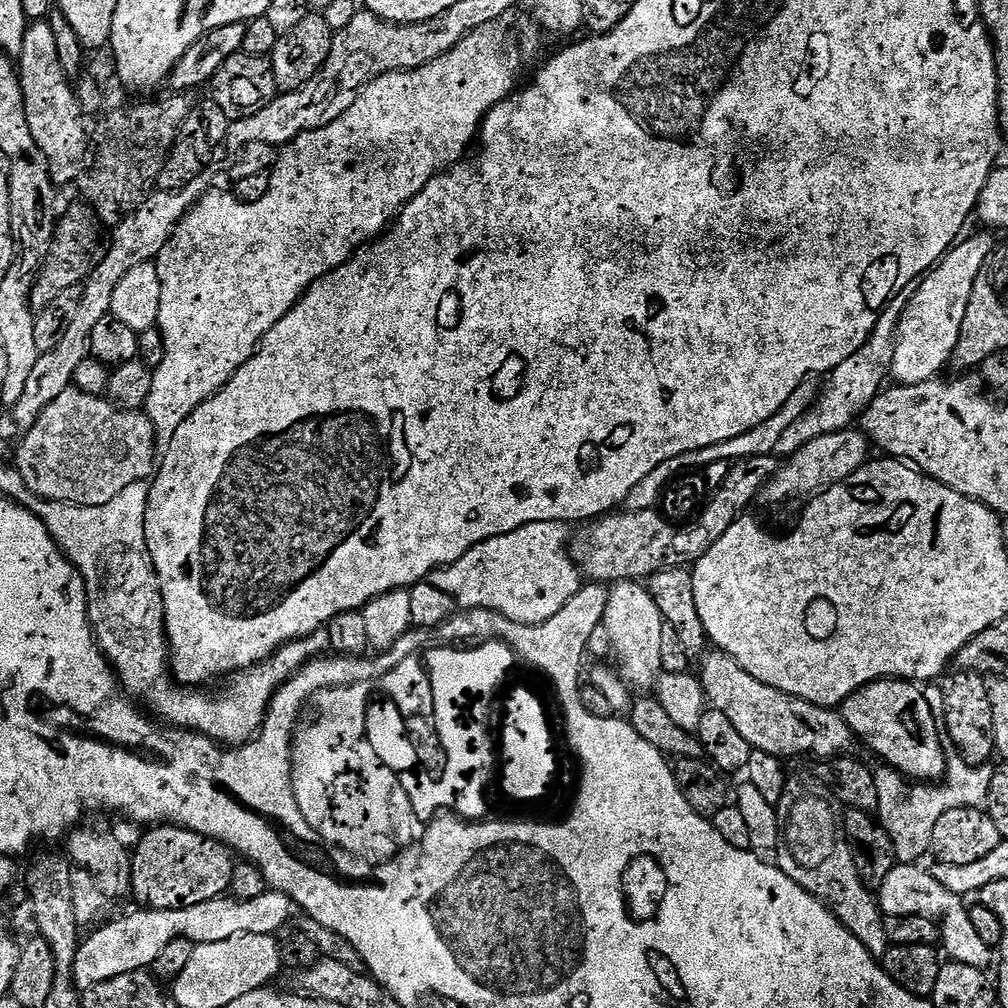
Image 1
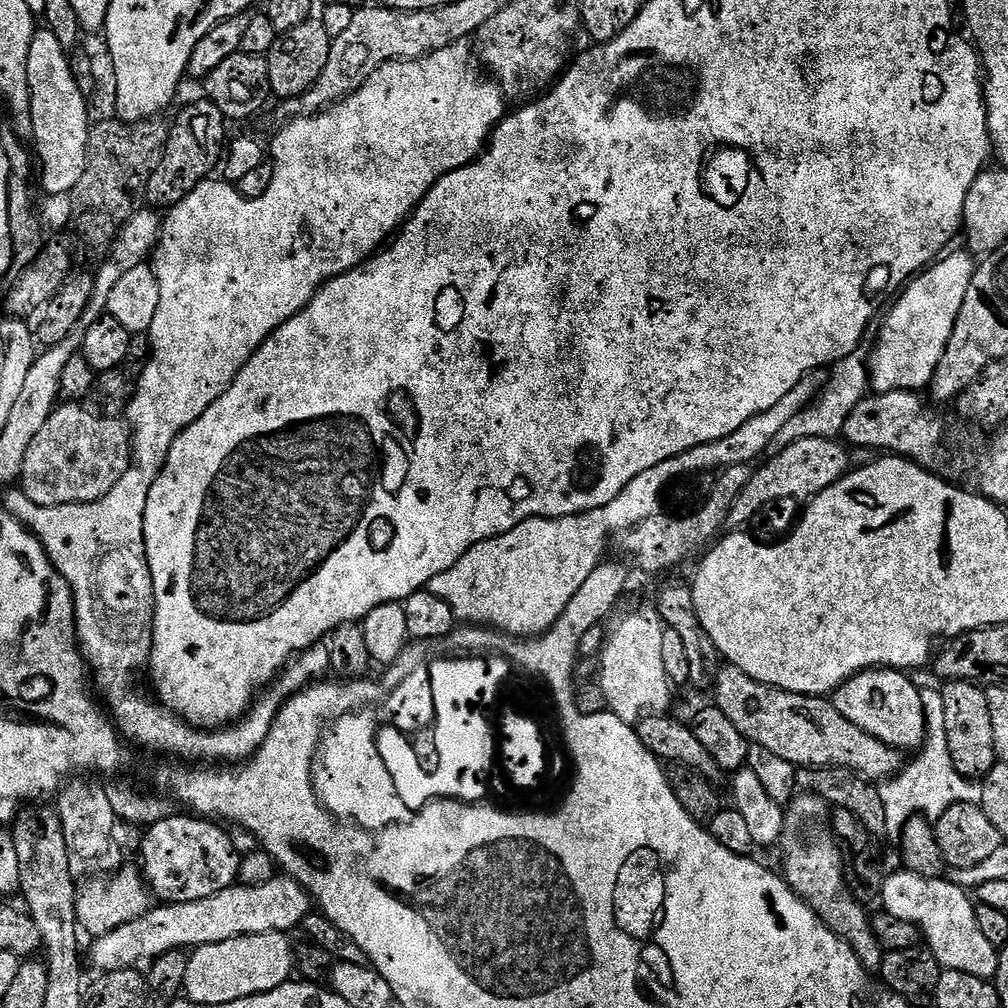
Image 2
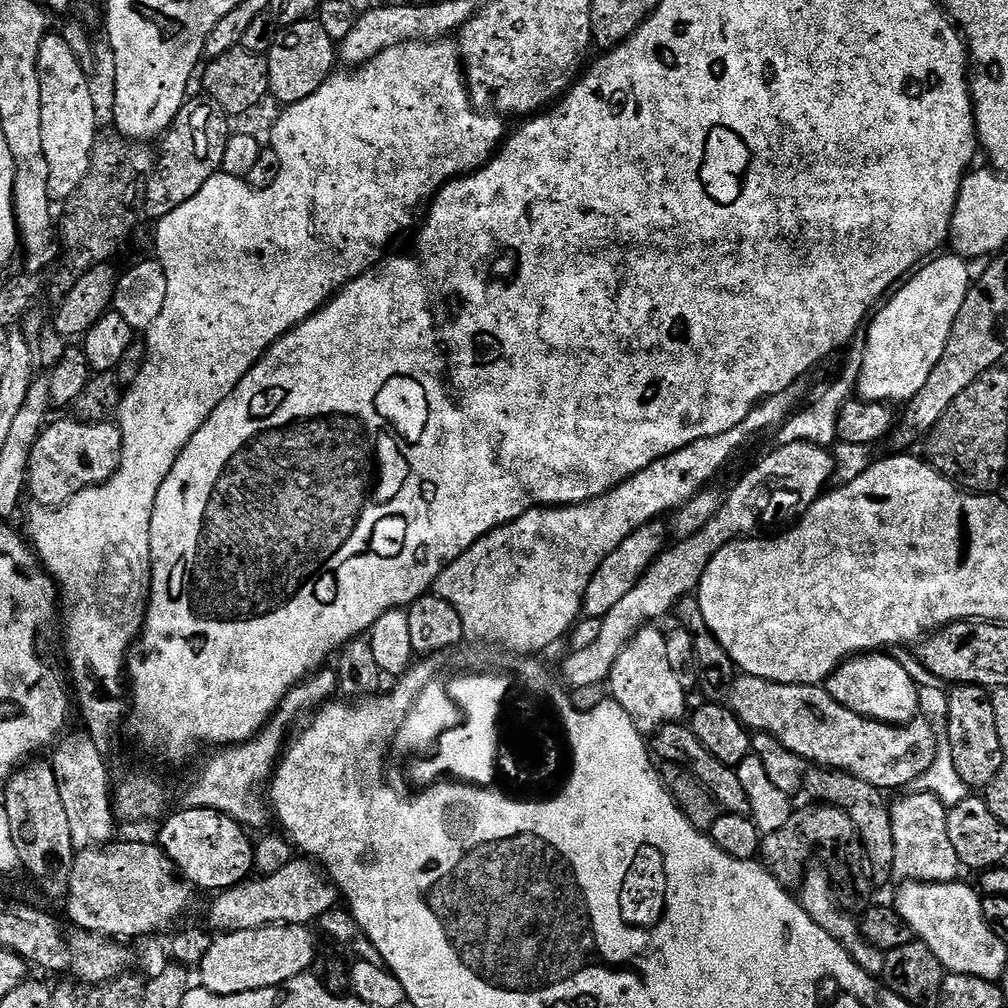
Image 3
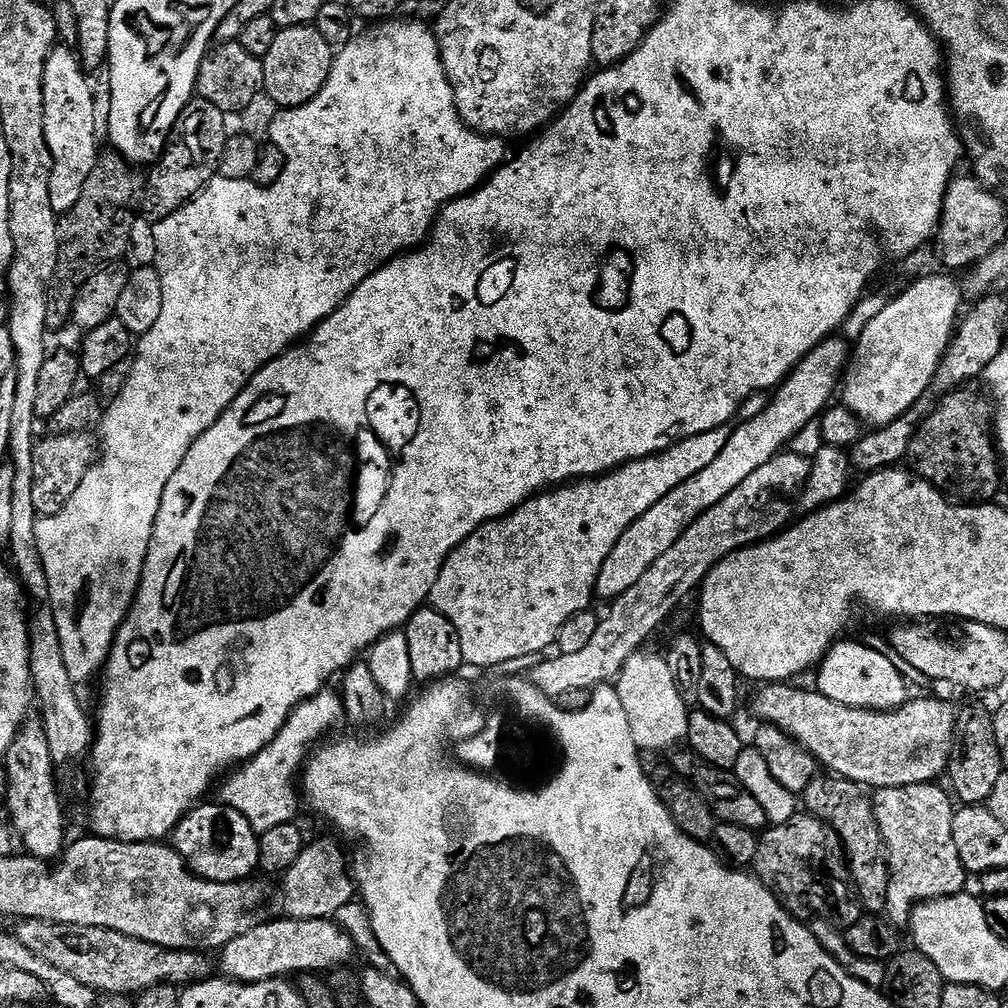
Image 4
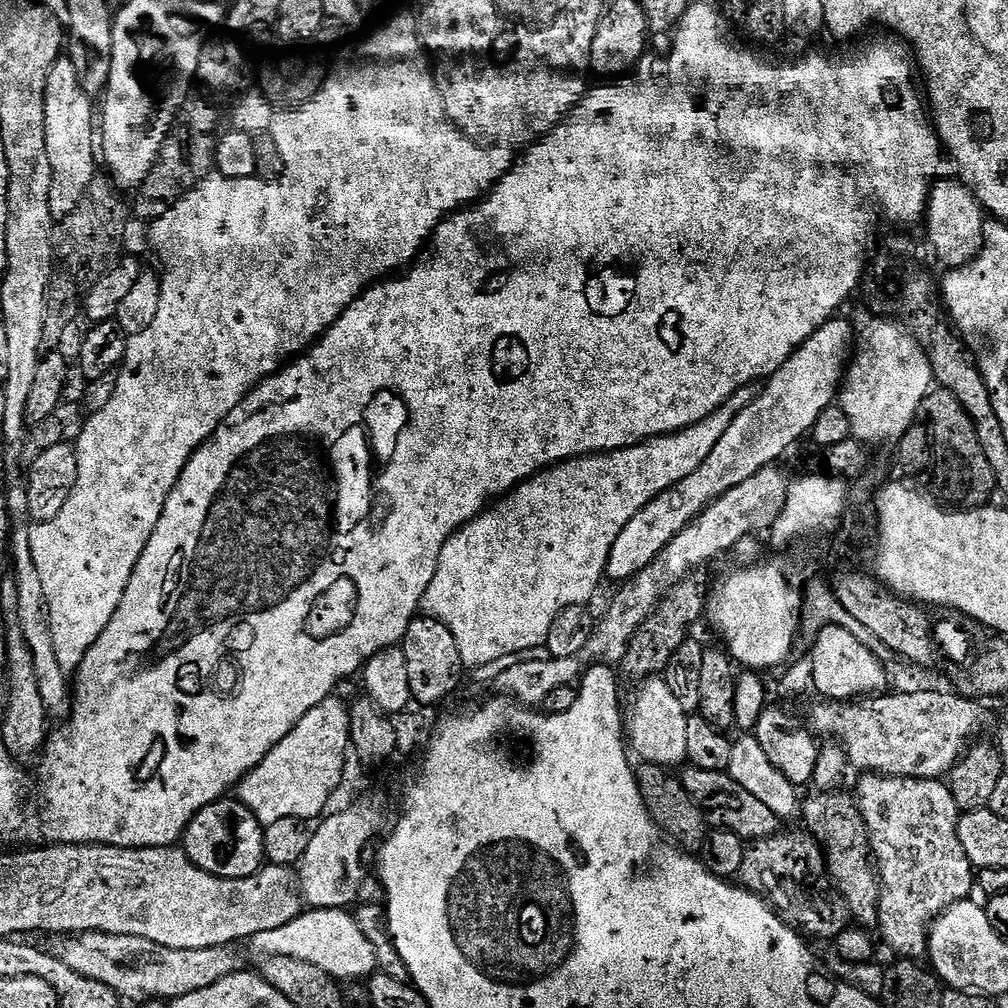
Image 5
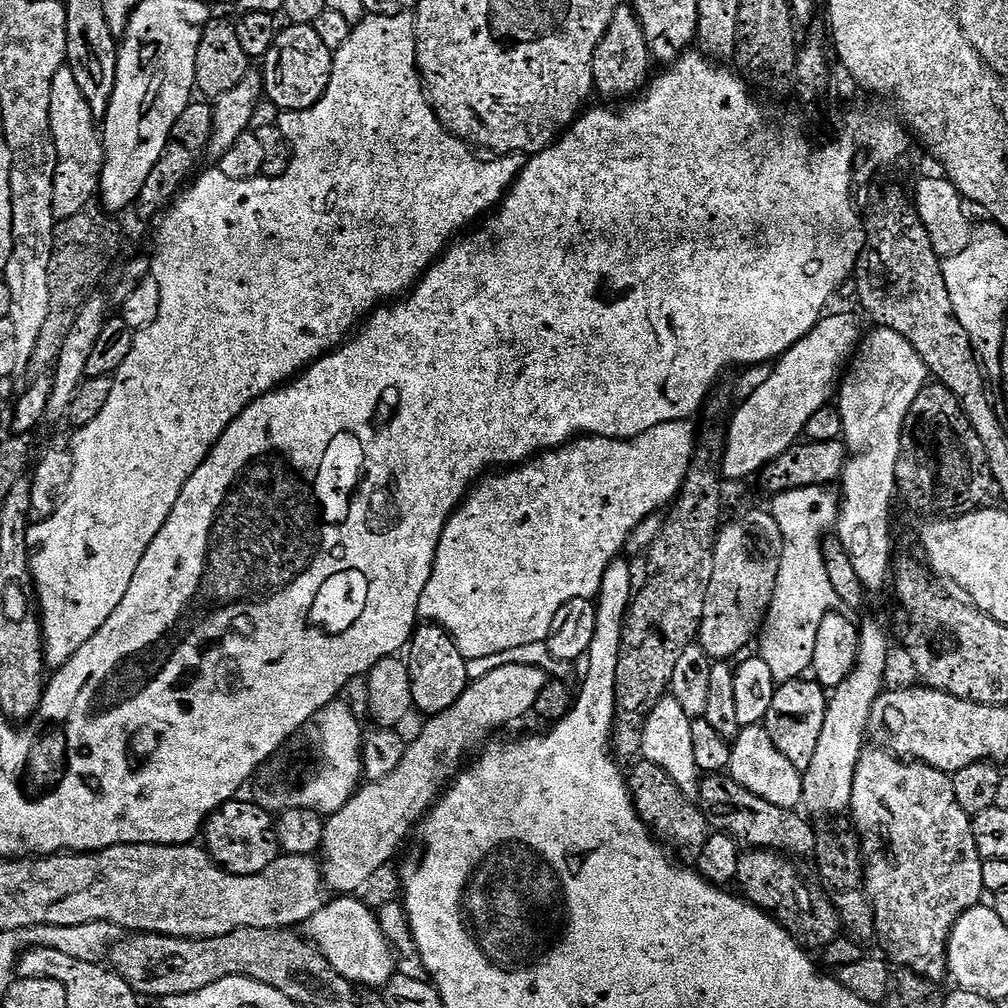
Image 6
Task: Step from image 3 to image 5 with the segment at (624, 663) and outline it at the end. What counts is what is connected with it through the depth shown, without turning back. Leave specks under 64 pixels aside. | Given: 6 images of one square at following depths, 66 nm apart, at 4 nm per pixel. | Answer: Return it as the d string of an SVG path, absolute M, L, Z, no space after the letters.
M648 678L643 681L644 684L640 688L640 693L636 696L636 701L632 704L632 716L630 712L630 719L627 721L626 724L626 736L627 739L630 741L630 748L633 753L636 752L641 757L639 758L643 763L646 764L661 764L663 768L671 769L673 767L672 764L680 764L683 765L685 761L688 760L688 751L686 750L686 726L688 725L688 718L689 718L689 712L687 712L686 709L683 708L682 702L680 701L679 697L676 696L675 690L672 688L671 683L667 679L664 678Z

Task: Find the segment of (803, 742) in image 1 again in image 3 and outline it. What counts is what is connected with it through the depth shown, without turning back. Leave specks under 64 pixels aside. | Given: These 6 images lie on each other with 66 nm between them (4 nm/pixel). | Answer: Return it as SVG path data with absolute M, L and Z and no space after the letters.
M740 674L732 681L727 703L745 728L753 733L765 732L767 736L773 736L779 744L786 746L786 750L798 754L809 765L846 772L852 777L860 778L862 782L870 782L870 786L881 790L904 788L907 784L915 785L919 776L935 760L934 730L923 718L917 718L911 724L903 726L867 720L866 717L854 714L846 706L839 704L823 687L815 684L779 684Z

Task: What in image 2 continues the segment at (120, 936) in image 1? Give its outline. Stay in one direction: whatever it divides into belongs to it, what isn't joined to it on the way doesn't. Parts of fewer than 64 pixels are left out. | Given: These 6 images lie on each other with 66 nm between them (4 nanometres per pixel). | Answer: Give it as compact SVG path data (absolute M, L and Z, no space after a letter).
M280 874L260 886L235 884L210 898L157 905L134 922L124 923L97 937L92 942L90 958L100 972L131 969L137 967L140 960L150 962L163 953L216 945L238 936L270 932L286 934L294 927L297 929L311 910L312 896L305 885L295 877Z

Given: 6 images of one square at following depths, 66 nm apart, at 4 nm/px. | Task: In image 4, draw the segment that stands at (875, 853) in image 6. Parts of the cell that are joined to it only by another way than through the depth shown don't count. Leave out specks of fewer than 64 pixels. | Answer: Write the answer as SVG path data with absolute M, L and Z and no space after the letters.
M933 782L877 788L872 796L872 809L888 852L890 890L886 916L897 926L909 923L917 904L939 896L958 896L965 891L966 873L962 858L958 858L958 846L954 846L954 800L940 786Z

